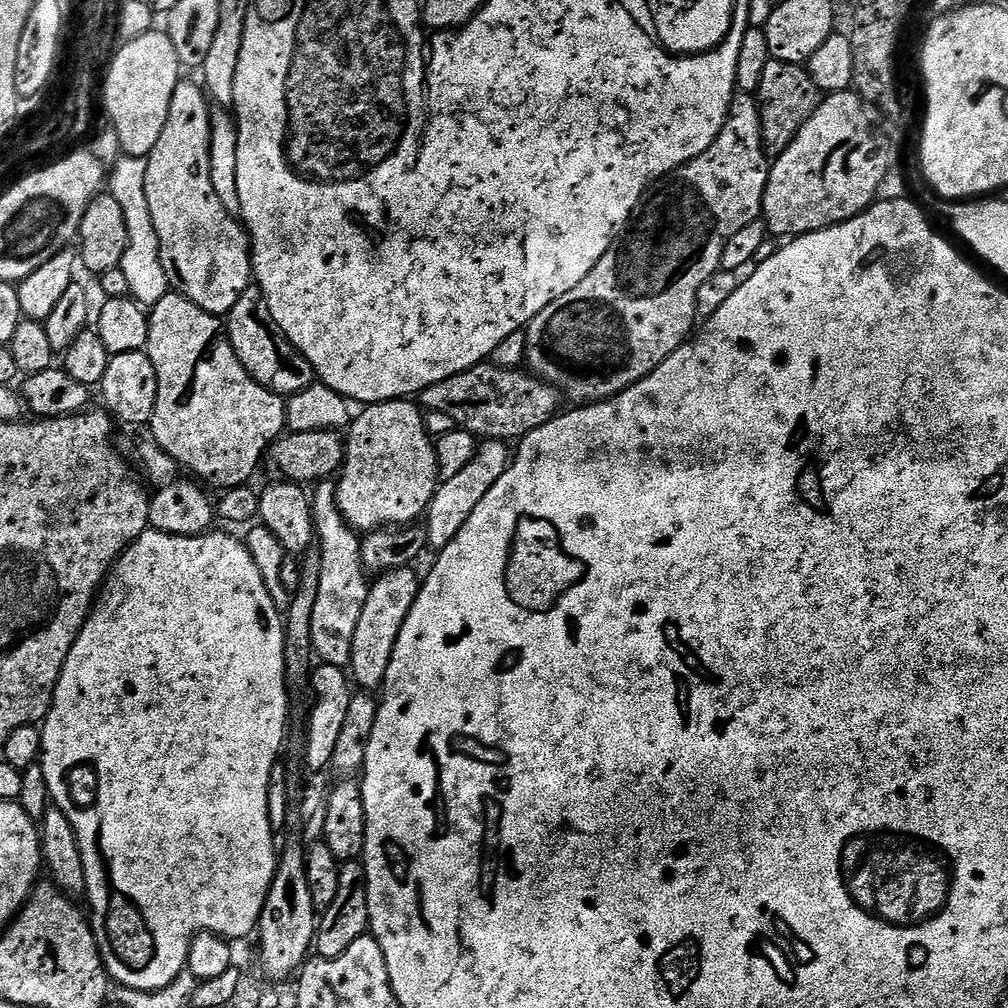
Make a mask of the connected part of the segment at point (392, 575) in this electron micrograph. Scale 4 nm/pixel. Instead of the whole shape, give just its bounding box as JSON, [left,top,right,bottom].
[350,566,421,690]

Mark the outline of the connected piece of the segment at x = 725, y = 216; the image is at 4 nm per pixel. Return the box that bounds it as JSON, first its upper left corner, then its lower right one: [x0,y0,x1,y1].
[526,94,770,405]

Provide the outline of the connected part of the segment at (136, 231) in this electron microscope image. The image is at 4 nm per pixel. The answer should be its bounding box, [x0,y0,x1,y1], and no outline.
[99,157,171,308]

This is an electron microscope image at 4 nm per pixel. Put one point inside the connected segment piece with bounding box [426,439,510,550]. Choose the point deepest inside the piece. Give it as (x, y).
(454, 501)

